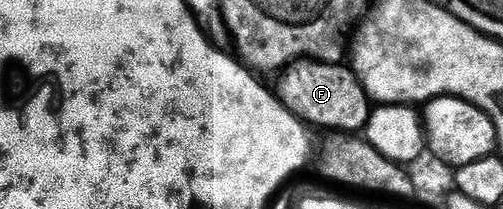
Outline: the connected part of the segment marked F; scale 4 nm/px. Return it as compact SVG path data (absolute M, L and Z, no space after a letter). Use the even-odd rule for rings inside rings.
M300 61L286 68L278 79L277 98L283 108L312 128L328 127L331 131L343 131L339 133L359 133L366 128L371 118L372 100L368 99L350 66Z

